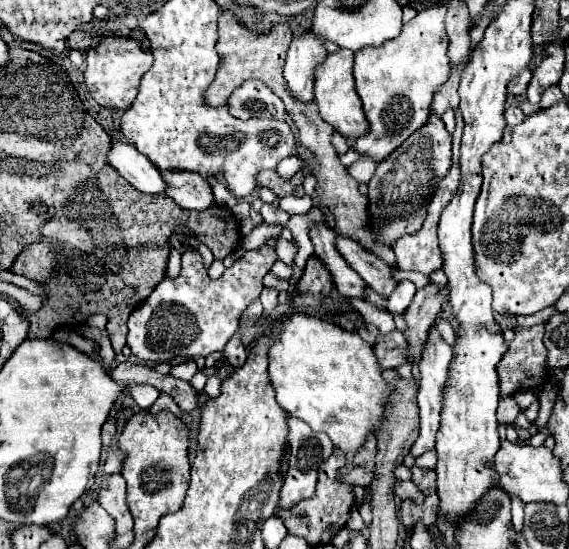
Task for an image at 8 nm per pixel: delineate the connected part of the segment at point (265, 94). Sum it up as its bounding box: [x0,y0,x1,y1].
[227,80,285,120]

